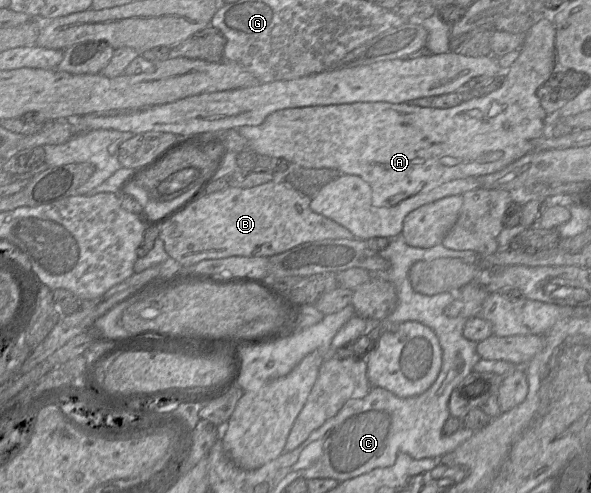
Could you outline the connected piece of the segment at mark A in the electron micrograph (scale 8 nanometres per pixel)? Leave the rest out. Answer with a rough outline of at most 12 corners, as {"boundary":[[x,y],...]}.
{"boundary":[[539,16],[499,89],[446,108],[289,108],[260,155],[356,175],[376,206],[535,150],[556,28]]}

